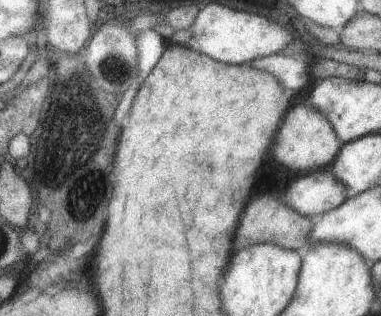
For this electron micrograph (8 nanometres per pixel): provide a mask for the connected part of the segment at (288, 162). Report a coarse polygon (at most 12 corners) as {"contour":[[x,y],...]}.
{"contour":[[308,103],[283,115],[272,153],[296,173],[328,168],[343,143]]}

